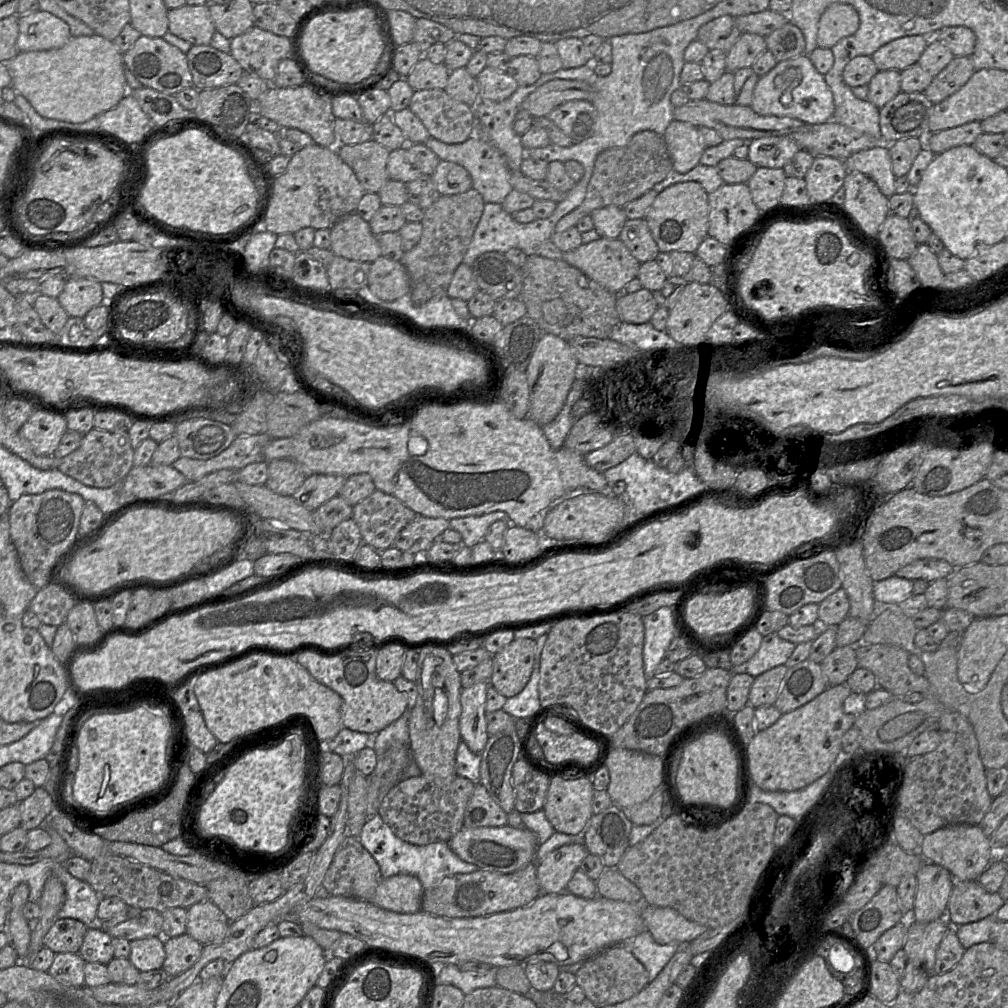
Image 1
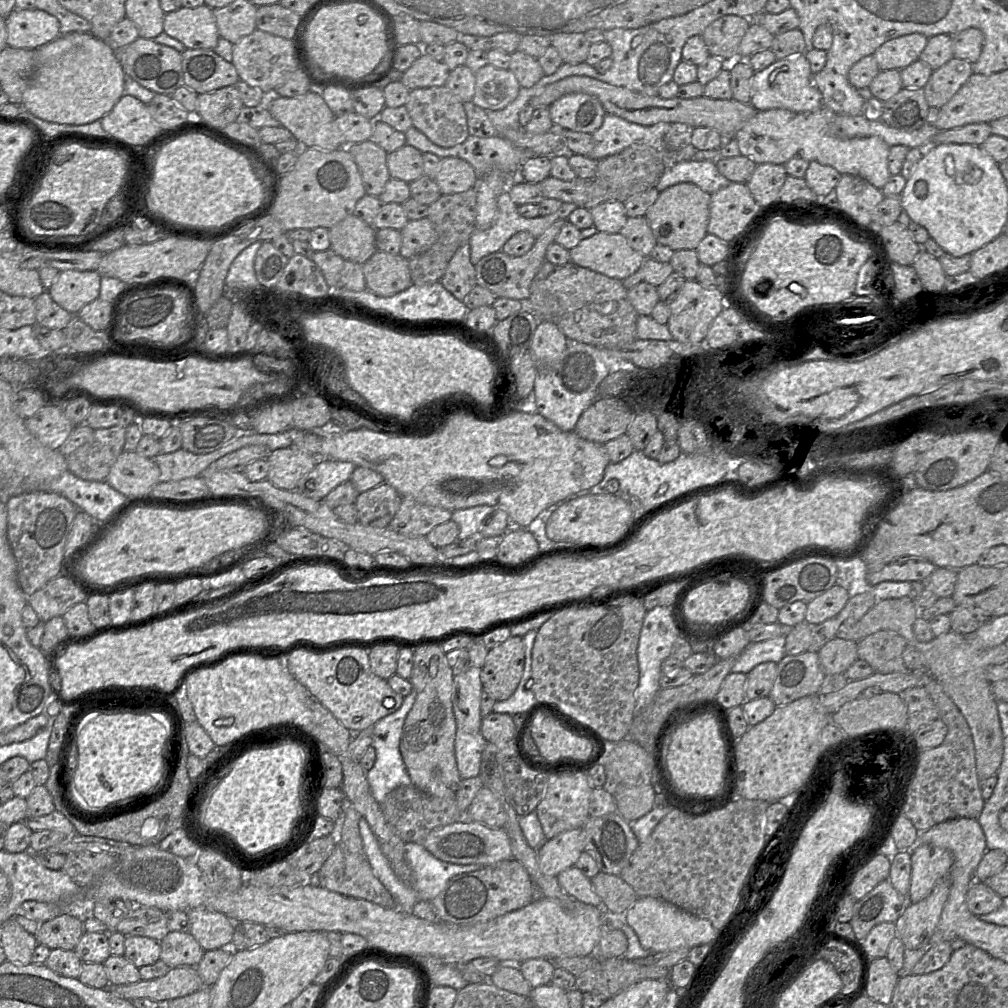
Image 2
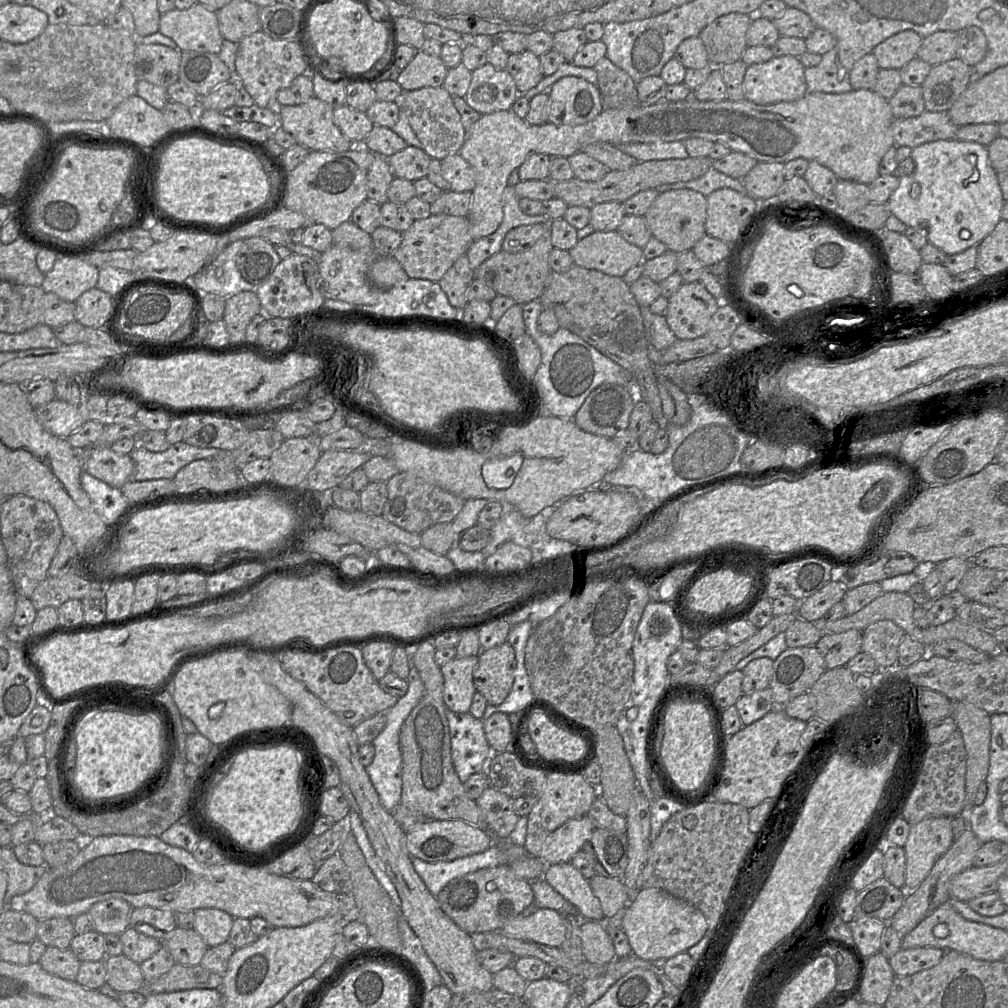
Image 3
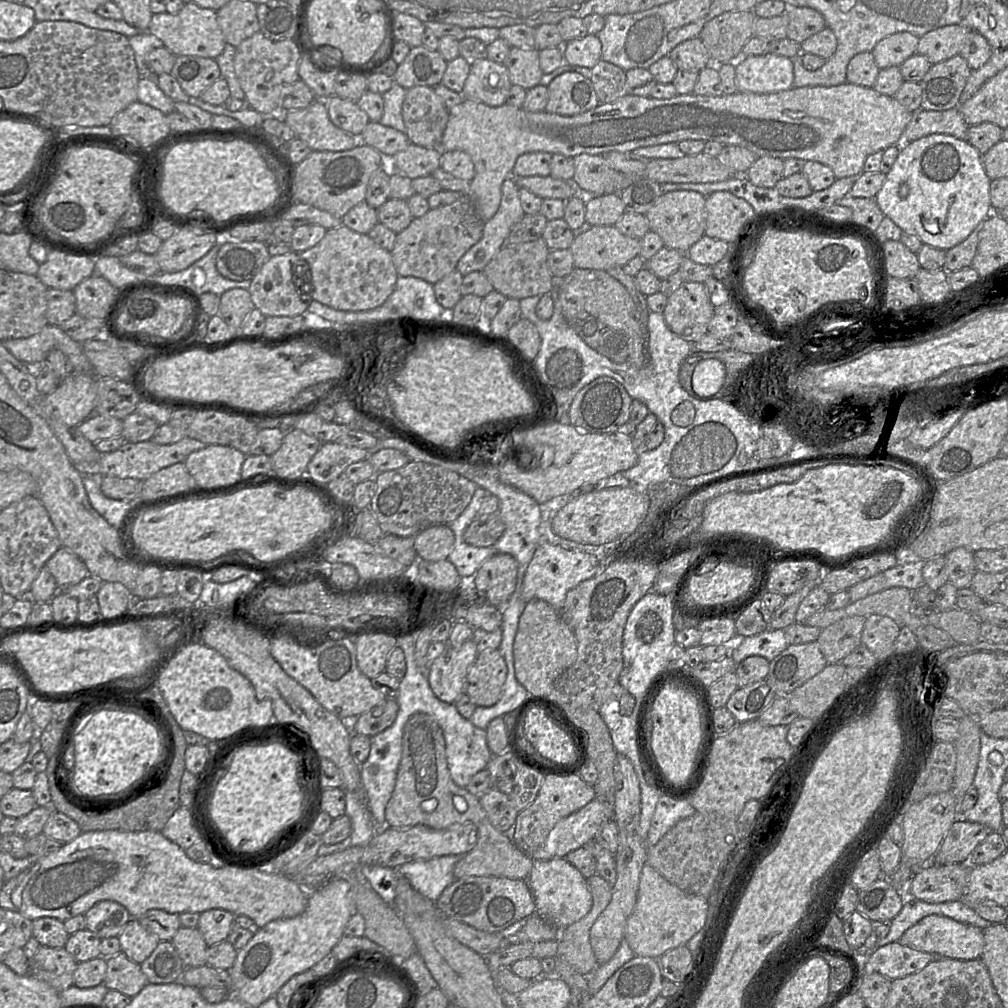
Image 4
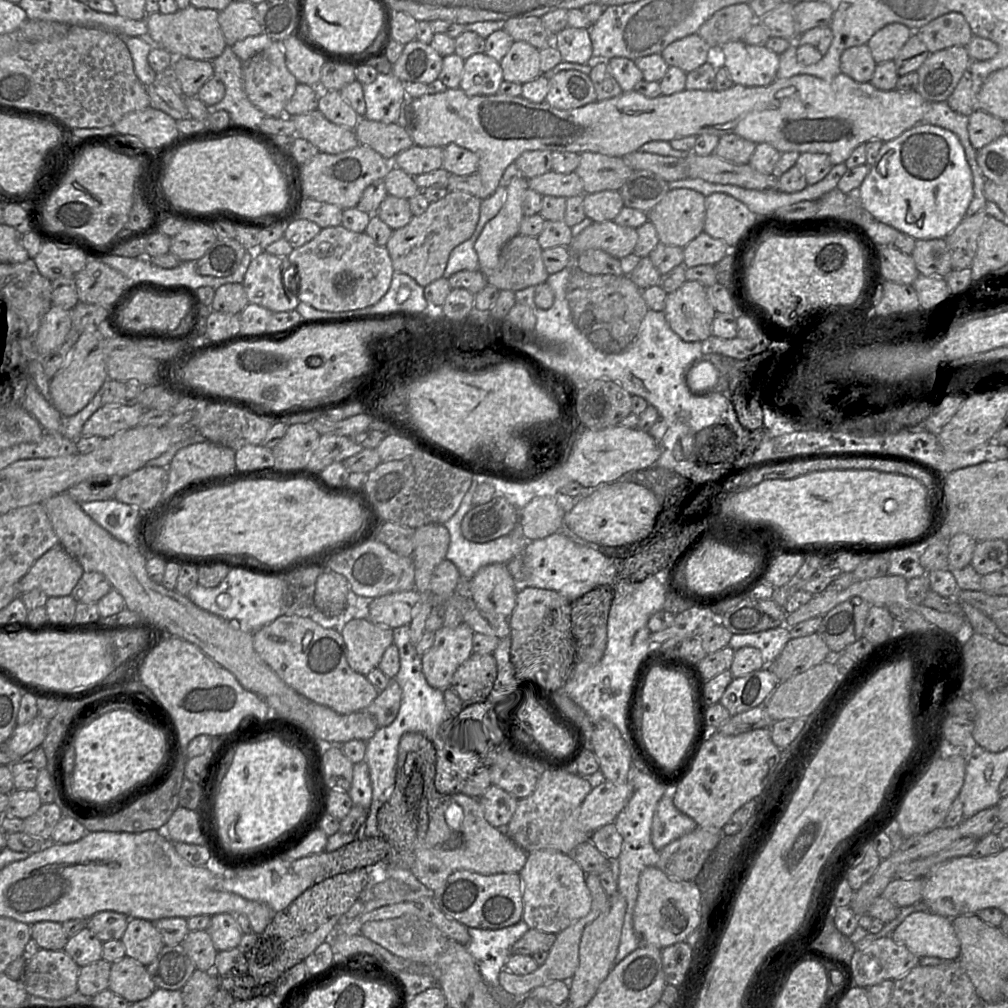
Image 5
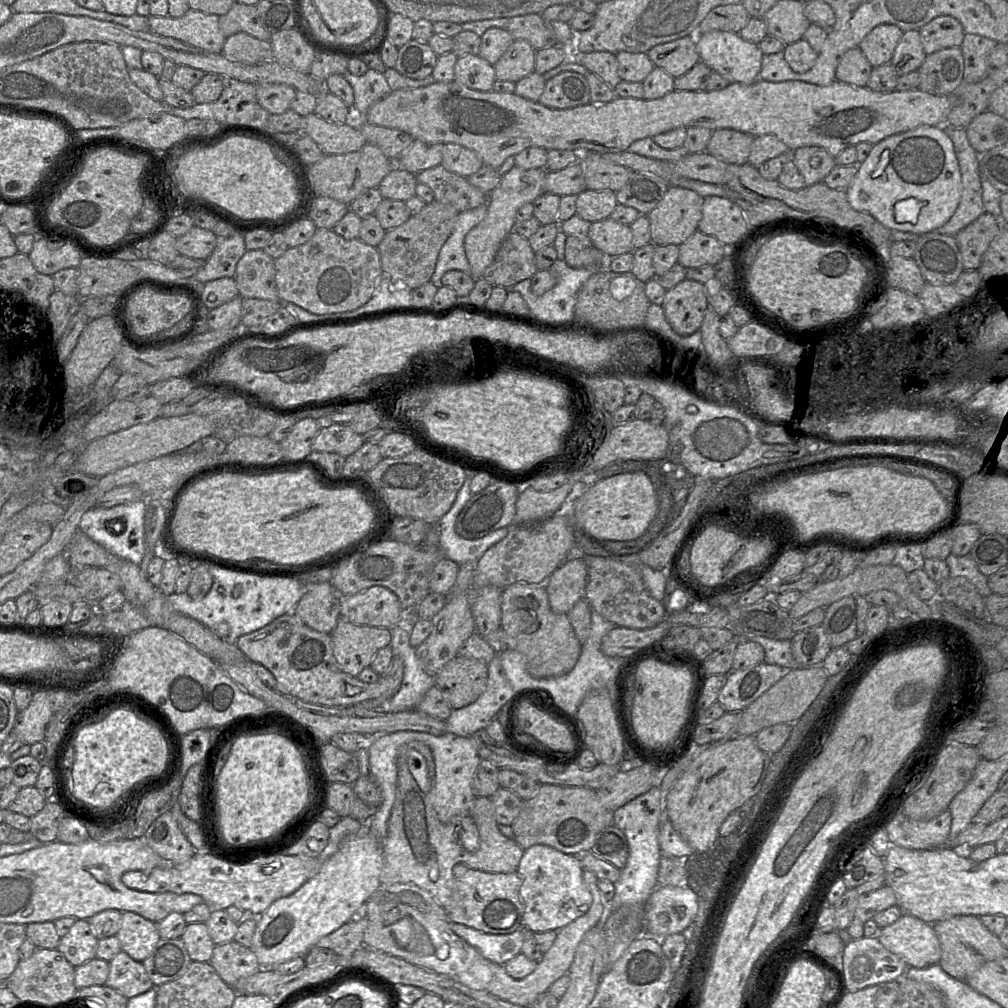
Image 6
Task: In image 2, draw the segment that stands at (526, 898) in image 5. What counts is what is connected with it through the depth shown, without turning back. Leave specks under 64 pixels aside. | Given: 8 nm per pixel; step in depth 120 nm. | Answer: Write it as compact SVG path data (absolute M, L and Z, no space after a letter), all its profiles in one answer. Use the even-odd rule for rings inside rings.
M576 866L560 872L557 880L562 889L572 898L595 907L602 907L602 900L594 891L591 879Z

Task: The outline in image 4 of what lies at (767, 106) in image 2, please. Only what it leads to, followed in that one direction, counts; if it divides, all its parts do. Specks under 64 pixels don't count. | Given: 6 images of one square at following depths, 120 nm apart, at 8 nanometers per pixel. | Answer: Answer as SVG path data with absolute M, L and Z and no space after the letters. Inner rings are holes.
M768 52L760 56L742 56L735 61L739 91L768 94L793 87L792 59Z

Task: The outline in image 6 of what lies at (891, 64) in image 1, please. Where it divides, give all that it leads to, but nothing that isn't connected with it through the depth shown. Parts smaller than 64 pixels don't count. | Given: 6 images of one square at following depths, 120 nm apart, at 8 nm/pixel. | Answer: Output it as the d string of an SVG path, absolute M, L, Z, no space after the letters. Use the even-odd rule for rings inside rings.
M880 24L866 35L858 47L873 68L889 64L903 33L896 25Z

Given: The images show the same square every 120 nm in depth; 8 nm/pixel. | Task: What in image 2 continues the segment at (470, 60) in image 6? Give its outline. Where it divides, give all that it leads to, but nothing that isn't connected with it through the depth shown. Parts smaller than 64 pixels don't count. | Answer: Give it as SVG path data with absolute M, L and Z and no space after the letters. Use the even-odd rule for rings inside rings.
M486 64L475 72L472 102L485 111L501 110L517 97L520 88L511 70Z

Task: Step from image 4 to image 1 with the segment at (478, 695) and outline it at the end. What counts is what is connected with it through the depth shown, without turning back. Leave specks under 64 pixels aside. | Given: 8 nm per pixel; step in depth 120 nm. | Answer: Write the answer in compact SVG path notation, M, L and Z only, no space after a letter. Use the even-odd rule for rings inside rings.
M515 639L493 655L493 672L489 685L506 698L518 695L530 680L536 640Z

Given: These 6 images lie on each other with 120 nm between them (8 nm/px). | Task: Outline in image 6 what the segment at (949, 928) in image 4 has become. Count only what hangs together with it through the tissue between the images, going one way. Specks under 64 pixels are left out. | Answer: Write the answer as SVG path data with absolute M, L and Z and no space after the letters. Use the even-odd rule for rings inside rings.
M904 913L894 923L881 928L880 943L898 955L908 967L926 968L939 963L941 946L933 925Z

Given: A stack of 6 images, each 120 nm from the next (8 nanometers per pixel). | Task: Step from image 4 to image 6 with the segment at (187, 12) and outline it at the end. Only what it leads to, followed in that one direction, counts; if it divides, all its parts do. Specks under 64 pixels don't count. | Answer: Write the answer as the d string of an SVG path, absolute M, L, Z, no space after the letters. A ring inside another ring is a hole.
M192 9L180 18L150 15L149 30L161 36L178 39L206 52L221 54L226 37L219 27L219 18L218 15Z

